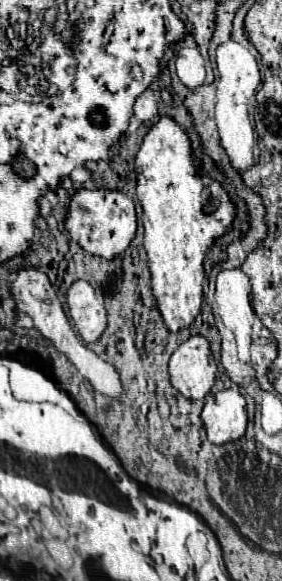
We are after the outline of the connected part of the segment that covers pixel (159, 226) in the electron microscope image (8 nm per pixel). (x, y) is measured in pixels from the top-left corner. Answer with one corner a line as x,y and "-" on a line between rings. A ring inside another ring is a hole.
169,116
159,118
143,138
135,156
135,172
137,198
143,206
143,246
149,258
153,294
165,326
177,332
187,328
201,312
203,262
213,242
231,230
237,206
221,182
203,174
199,160
191,152
191,138

